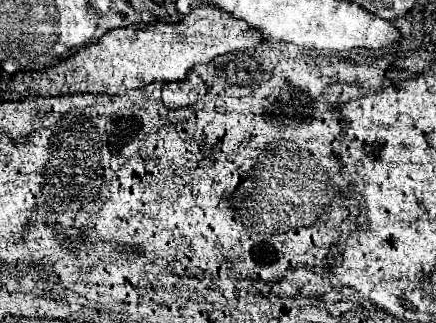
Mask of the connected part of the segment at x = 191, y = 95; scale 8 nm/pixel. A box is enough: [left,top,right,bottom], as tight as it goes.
[163,71,205,109]

